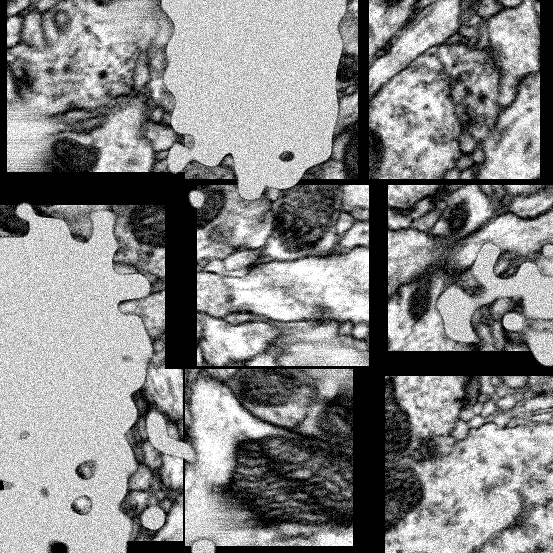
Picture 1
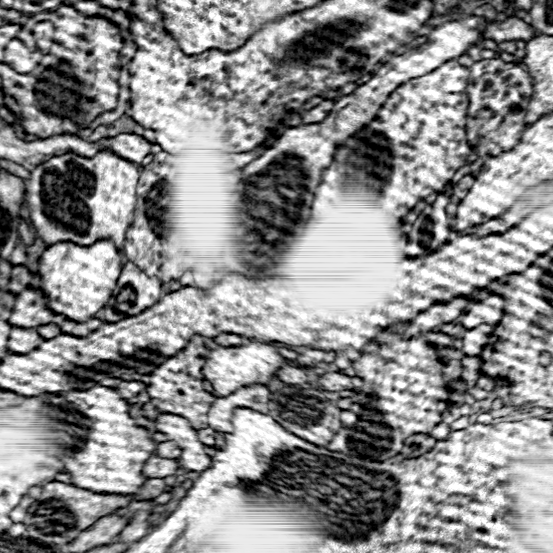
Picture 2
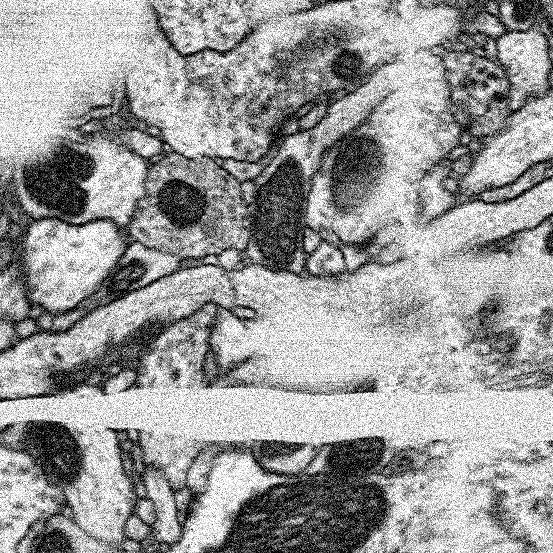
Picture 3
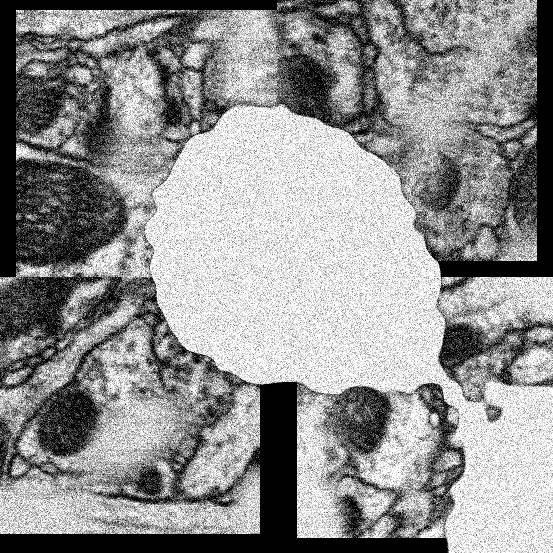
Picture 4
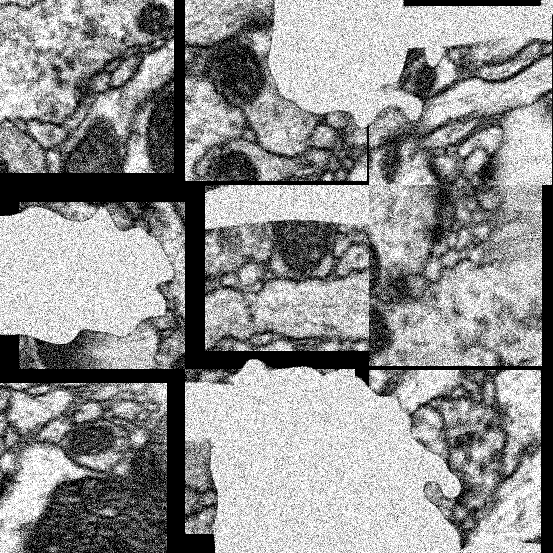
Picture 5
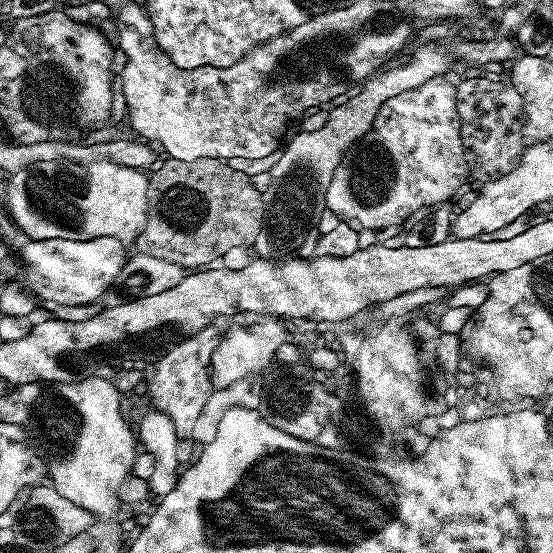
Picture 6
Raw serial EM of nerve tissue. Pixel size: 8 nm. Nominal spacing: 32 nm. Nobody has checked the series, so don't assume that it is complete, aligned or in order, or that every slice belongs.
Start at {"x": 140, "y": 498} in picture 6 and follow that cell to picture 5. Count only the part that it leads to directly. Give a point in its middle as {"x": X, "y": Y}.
{"x": 324, "y": 137}

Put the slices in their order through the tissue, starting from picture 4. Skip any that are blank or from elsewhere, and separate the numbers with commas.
4, 6, 2, 3, 5, 1

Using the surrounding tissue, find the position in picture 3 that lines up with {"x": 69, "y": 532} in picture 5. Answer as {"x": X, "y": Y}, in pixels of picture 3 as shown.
{"x": 254, "y": 552}

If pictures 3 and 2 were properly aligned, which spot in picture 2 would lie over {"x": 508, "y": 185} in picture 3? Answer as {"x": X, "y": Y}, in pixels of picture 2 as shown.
{"x": 500, "y": 216}

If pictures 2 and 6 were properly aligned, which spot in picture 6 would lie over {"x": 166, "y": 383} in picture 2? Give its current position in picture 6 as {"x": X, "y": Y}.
{"x": 171, "y": 371}

